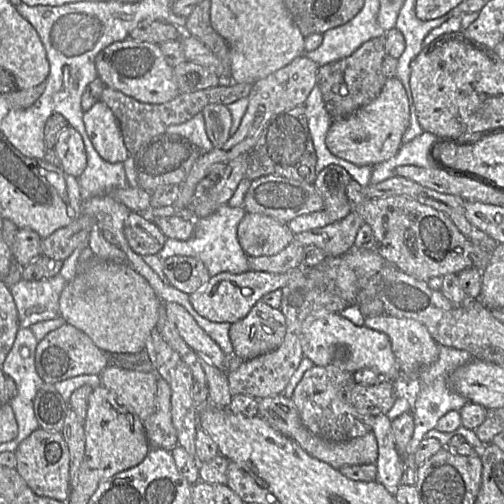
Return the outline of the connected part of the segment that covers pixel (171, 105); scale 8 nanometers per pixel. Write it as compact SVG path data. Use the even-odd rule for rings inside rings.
M235 83L230 86L217 85L191 93L179 94L169 102L151 104L140 102L133 97L123 94L121 91L105 87L99 101L104 102L115 115L123 136L125 147L130 155L135 154L144 142L166 132L167 127L181 124L192 119L197 113L202 112L208 104L231 104L243 97L248 97L253 84Z

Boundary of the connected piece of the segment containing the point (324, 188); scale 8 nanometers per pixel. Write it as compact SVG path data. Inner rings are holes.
M335 164L325 167L317 174L314 186L323 199L323 211L330 223L345 218L353 210L346 195L346 187L351 180L350 174Z

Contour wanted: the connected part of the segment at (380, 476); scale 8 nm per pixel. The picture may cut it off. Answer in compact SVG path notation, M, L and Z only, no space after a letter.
M387 414L374 416L372 432L378 444L378 457L375 463L377 476L375 481L382 484L389 493L395 495L401 485L406 460L396 450L391 422Z

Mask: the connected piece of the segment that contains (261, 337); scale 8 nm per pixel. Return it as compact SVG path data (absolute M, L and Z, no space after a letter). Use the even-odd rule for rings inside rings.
M259 300L242 319L231 324L229 338L233 355L250 360L277 349L286 334L286 320L280 309Z

